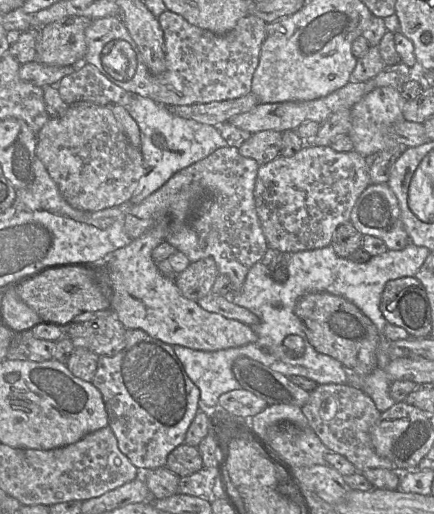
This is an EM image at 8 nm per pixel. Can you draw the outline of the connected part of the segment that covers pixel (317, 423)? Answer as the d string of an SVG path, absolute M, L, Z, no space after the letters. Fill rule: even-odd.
M317 384L309 392L308 401L301 407L309 426L330 450L344 456L362 472L369 468L394 469L393 464L379 456L371 442L371 429L381 413L372 399L362 390L345 384Z

